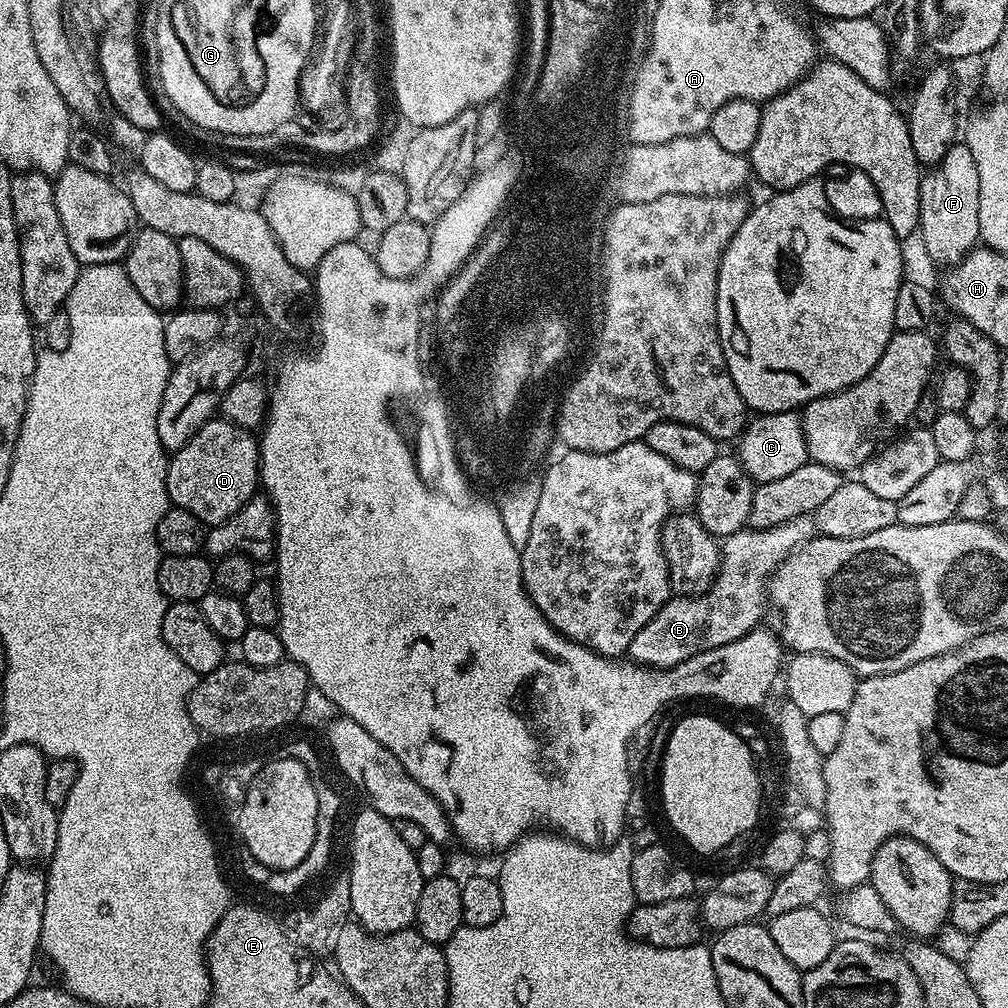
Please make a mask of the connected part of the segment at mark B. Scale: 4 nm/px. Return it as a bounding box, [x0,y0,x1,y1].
[627,516,817,670]

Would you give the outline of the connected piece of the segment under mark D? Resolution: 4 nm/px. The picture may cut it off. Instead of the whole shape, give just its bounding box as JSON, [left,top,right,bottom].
[166,418,260,526]

